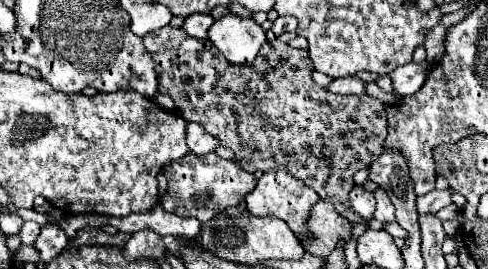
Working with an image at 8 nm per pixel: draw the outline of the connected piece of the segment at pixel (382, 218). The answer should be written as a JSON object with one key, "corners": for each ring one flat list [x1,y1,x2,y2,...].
{"corners":[[376,190,374,192,374,198,376,198,376,212,374,212,374,218,378,222,396,222,396,216,394,216,394,206,390,204,390,198,386,196,384,190]]}

